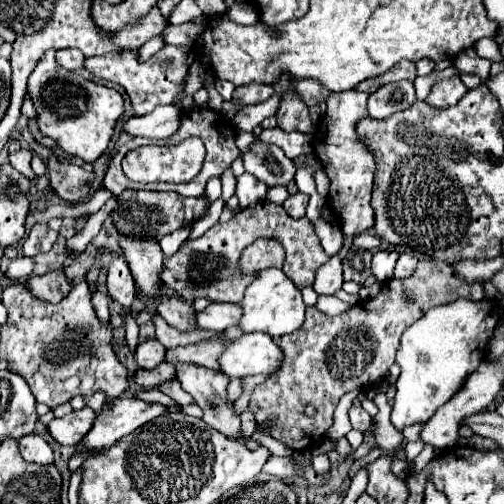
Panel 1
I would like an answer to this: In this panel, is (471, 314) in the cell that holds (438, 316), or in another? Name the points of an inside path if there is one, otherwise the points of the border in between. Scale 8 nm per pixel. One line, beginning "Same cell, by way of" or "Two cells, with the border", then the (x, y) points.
Same cell, by way of (454, 314)

